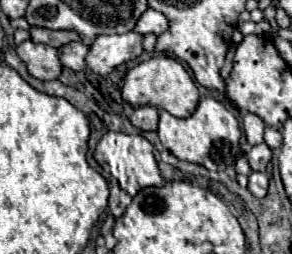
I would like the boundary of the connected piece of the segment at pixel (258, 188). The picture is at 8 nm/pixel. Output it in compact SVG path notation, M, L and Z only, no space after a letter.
M251 172L249 174L249 190L255 198L263 198L267 194L269 176L265 172Z

